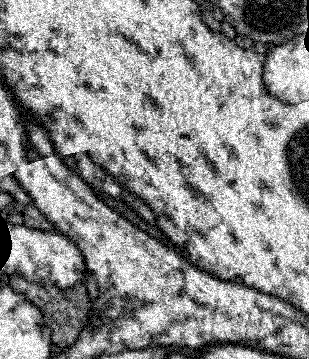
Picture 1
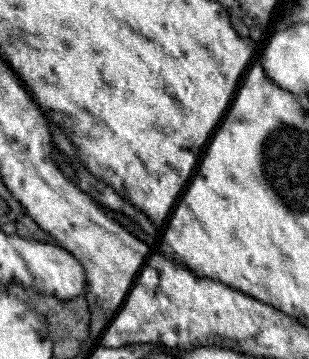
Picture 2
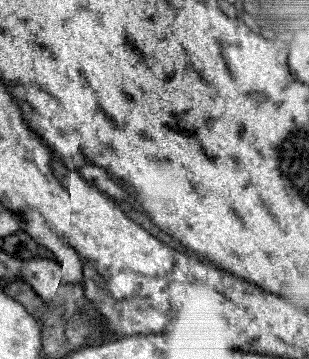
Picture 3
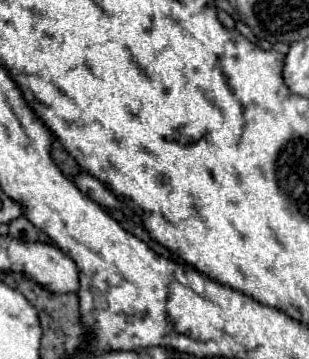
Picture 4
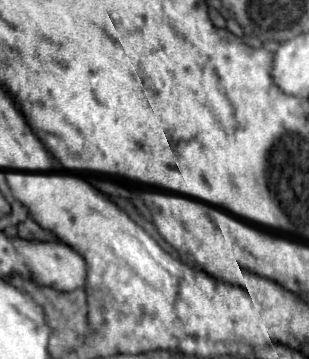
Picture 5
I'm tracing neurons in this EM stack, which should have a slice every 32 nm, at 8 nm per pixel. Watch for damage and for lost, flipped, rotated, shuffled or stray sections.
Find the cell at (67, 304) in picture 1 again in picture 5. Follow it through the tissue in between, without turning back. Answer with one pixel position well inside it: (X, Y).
(66, 312)

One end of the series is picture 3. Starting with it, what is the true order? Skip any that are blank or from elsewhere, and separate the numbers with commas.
3, 4, 5, 2, 1

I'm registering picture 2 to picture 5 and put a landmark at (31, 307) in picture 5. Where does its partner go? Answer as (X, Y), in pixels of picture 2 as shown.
(35, 317)

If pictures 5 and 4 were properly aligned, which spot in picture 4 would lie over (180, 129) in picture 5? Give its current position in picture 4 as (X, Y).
(189, 127)

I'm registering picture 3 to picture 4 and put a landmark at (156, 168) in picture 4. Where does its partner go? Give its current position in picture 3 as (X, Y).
(158, 156)

